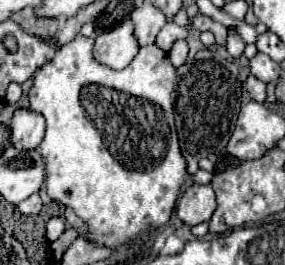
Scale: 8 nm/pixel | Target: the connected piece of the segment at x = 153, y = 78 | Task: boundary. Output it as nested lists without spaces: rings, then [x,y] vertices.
[[[78,35],[72,43],[60,47],[54,59],[42,65],[34,75],[30,109],[46,117],[46,135],[38,149],[46,163],[48,195],[74,209],[88,229],[84,237],[90,243],[110,249],[132,243],[142,245],[152,227],[168,223],[180,187],[188,177],[186,159],[174,129],[176,67],[166,51],[156,45],[146,45],[138,51],[136,61],[122,71],[114,71],[94,61],[92,45],[94,39]]]

